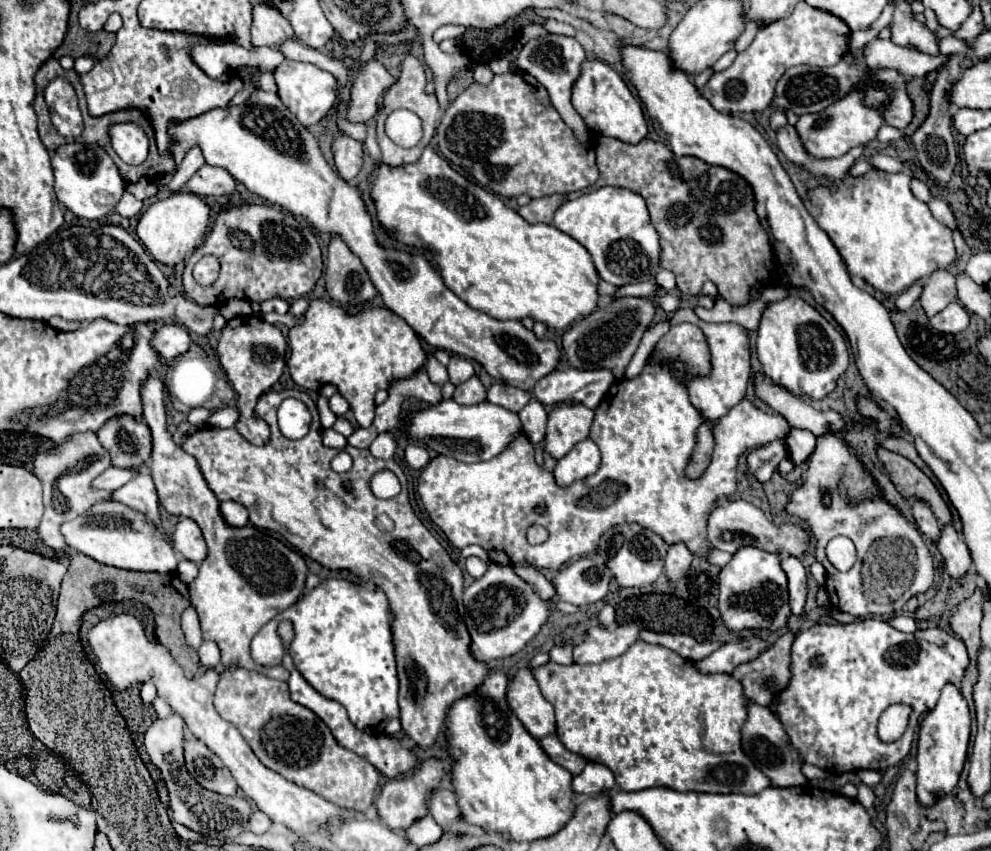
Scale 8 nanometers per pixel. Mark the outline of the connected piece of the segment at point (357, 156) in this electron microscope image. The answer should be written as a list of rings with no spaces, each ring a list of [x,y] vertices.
[[[346,135],[334,141],[334,161],[342,179],[354,179],[362,169],[362,143]]]

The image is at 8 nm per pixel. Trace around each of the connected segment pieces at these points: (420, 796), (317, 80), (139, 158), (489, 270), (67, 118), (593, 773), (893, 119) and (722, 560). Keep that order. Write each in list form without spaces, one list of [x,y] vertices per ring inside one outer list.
[[[428,759],[424,761],[416,771],[414,775],[410,775],[408,779],[392,779],[388,781],[380,795],[376,797],[376,813],[378,817],[390,827],[390,829],[406,829],[408,825],[412,825],[412,821],[424,817],[428,811],[426,811],[426,795],[442,781],[442,779],[448,779],[450,775],[450,769],[440,763],[438,759]]]
[[[284,59],[276,67],[274,75],[276,75],[278,95],[280,95],[282,103],[290,109],[290,113],[294,113],[298,117],[298,121],[304,127],[316,125],[330,111],[330,107],[336,101],[336,79],[334,79],[334,75],[330,75],[328,71],[318,69],[312,63],[300,63],[300,61]]]
[[[112,123],[108,127],[110,143],[116,155],[128,165],[142,165],[148,157],[148,135],[138,123]]]
[[[430,147],[424,149],[416,163],[398,167],[384,163],[376,165],[368,175],[368,183],[376,207],[376,219],[386,235],[408,247],[430,249],[446,287],[462,297],[470,307],[480,309],[494,319],[532,317],[534,321],[542,321],[556,329],[568,327],[578,317],[594,311],[598,301],[598,273],[590,253],[554,225],[528,225],[514,209],[506,207],[498,195],[462,177]]]
[[[54,79],[46,87],[44,97],[58,133],[66,139],[76,139],[82,133],[82,115],[72,85],[66,79]]]
[[[588,763],[582,773],[572,777],[572,789],[574,793],[584,793],[584,795],[598,795],[604,791],[614,789],[614,773],[606,765],[598,763]]]
[[[898,85],[898,89],[894,89],[894,93],[890,93],[890,109],[886,109],[886,113],[882,113],[882,117],[886,117],[888,125],[892,125],[900,131],[912,121],[912,103],[902,85]]]
[[[710,549],[710,553],[706,555],[706,559],[710,561],[710,563],[714,563],[714,565],[720,565],[720,567],[724,567],[728,561],[730,561],[730,553],[724,553],[724,551],[718,551],[718,549]]]

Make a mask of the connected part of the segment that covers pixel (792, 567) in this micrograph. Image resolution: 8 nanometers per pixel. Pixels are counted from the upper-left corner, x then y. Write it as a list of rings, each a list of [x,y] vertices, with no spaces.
[[[782,553],[782,569],[788,575],[788,585],[790,585],[790,611],[794,615],[802,615],[806,595],[808,595],[808,581],[806,581],[806,569],[802,563],[792,557]]]

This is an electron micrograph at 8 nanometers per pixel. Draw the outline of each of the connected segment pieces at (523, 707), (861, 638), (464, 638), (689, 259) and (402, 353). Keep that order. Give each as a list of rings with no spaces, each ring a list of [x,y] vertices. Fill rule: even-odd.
[[[530,668],[520,669],[508,685],[507,701],[510,710],[536,739],[552,735],[554,725],[554,707],[542,697],[538,683]]]
[[[862,619],[858,623],[818,623],[820,627],[810,627],[800,631],[792,643],[792,663],[790,663],[790,685],[770,705],[772,713],[782,723],[790,737],[792,747],[802,757],[804,763],[816,765],[832,775],[854,773],[860,769],[884,771],[900,763],[914,739],[918,719],[922,713],[934,709],[940,691],[946,683],[960,683],[964,669],[968,665],[968,653],[964,643],[956,636],[949,635],[937,627],[917,630],[915,633],[902,633],[890,627],[884,619]],[[904,703],[912,707],[910,723],[906,733],[894,743],[882,743],[876,735],[876,725],[890,705]]]
[[[268,391],[258,399],[256,413],[272,431],[270,441],[262,447],[236,443],[234,429],[202,427],[182,443],[182,449],[198,461],[218,501],[230,499],[244,505],[254,527],[276,531],[326,569],[346,569],[386,593],[392,611],[390,627],[400,679],[402,729],[418,745],[430,747],[440,733],[448,707],[472,693],[488,673],[488,665],[476,661],[468,649],[470,635],[464,625],[460,567],[412,511],[406,477],[396,461],[376,459],[368,449],[346,447],[346,453],[354,459],[352,469],[346,473],[332,471],[330,461],[338,451],[322,445],[316,403],[304,391]],[[286,397],[300,399],[312,415],[308,435],[296,441],[284,437],[276,421],[276,411]],[[380,469],[390,469],[400,479],[402,491],[396,499],[382,501],[372,495],[368,479]]]
[[[600,137],[596,163],[606,171],[606,185],[624,187],[644,197],[652,225],[660,233],[660,265],[676,275],[682,295],[698,295],[708,279],[716,283],[728,303],[746,305],[750,287],[768,279],[772,247],[754,211],[752,189],[742,177],[734,173],[732,181],[732,171],[706,165],[696,157],[676,157],[664,143],[652,139],[628,145]]]
[[[314,299],[306,311],[306,321],[292,327],[288,339],[292,349],[288,367],[294,383],[304,389],[318,389],[318,385],[332,383],[342,393],[342,397],[348,399],[360,427],[370,427],[374,419],[374,395],[378,389],[388,389],[390,381],[408,377],[426,363],[426,353],[414,329],[386,307],[370,307],[358,313],[348,313],[344,307],[338,307],[330,301]]]

